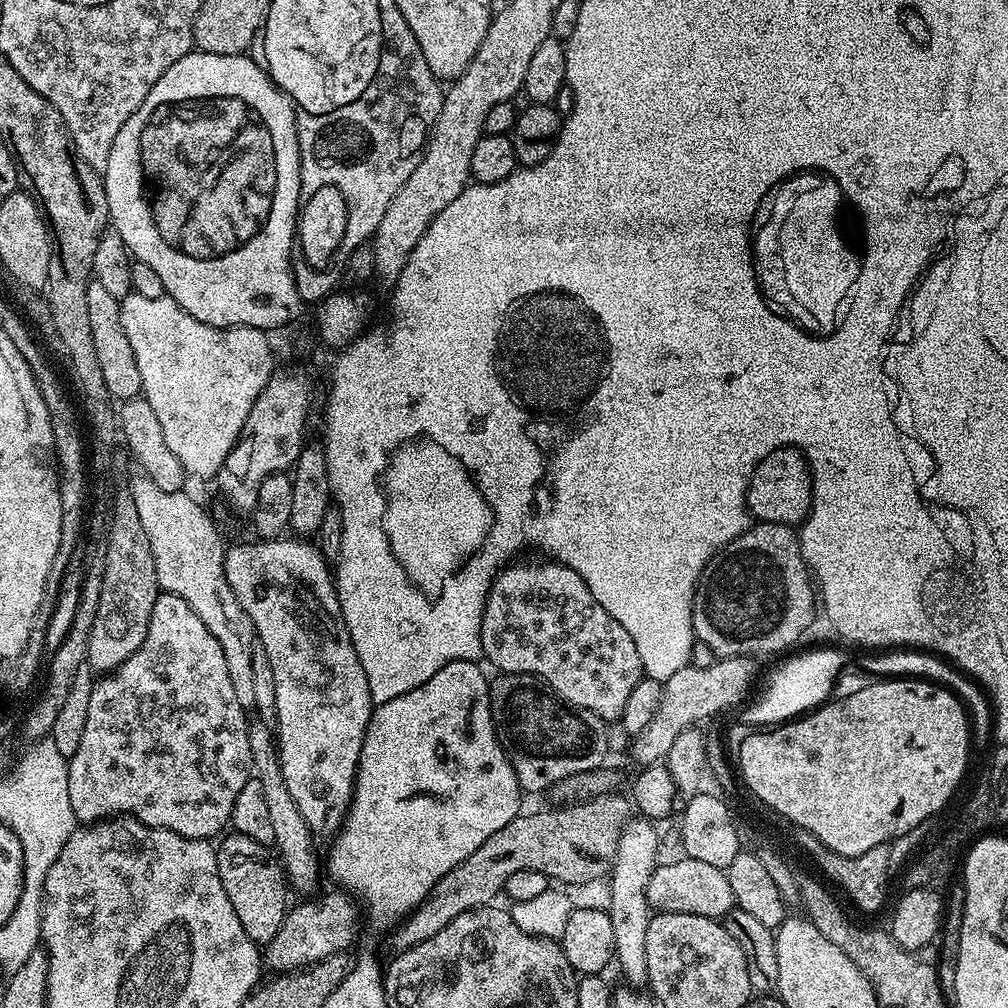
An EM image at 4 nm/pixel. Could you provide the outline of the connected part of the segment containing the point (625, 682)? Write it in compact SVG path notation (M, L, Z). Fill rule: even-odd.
M551 558L524 559L501 567L490 586L482 614L480 641L483 659L488 659L497 668L497 673L536 677L571 707L590 710L605 722L619 721L626 698L630 698L630 690L634 690L646 672L642 658L638 658L634 638L630 638L610 614L606 614L594 594L590 594L590 586L586 586L570 566Z

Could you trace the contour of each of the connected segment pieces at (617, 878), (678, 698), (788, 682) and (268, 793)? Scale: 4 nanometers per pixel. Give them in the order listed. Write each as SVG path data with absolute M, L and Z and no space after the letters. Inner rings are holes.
M632 818L625 824L618 838L616 861L612 864L610 881L612 893L608 896L606 911L614 922L614 960L620 963L620 972L632 986L644 986L648 982L646 970L646 929L654 912L648 902L648 887L654 870L658 867L656 855L660 852L660 840L656 837L657 825L647 818Z
M729 656L716 659L714 666L701 668L689 666L678 670L678 674L670 674L670 678L662 683L662 699L658 701L658 710L654 710L654 718L650 718L646 730L642 730L631 741L630 756L637 760L637 765L661 763L670 754L670 746L674 746L674 738L678 738L682 730L699 725L701 723L699 720L704 720L707 716L716 716L719 712L734 707L735 704L743 705L749 699L748 691L751 690L752 679L756 676L756 663L751 656Z
M836 646L792 656L773 674L768 689L743 709L742 720L768 720L775 726L780 724L780 716L792 716L792 712L800 712L800 708L808 708L808 704L823 704L833 695L832 687L844 671L839 647Z
M259 718L249 719L248 737L250 738L252 766L255 775L262 782L266 806L270 806L270 823L276 839L274 848L278 853L280 867L284 869L284 875L295 891L297 888L300 892L308 892L304 894L315 893L316 883L320 880L320 872L322 876L322 856L316 853L318 840L312 835L306 818L302 818L302 813L294 803L294 798L290 798L290 790L286 790L286 778L282 778L280 769L280 753L269 721Z

